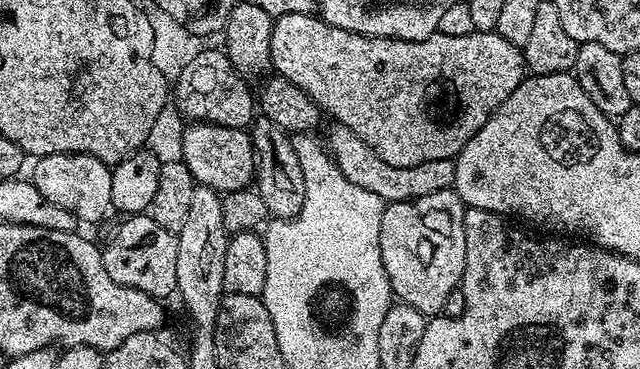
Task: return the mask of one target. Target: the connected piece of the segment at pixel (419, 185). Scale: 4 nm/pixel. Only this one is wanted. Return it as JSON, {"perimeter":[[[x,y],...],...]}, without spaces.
{"perimeter":[[[335,123],[334,129],[324,136],[324,147],[329,152],[336,166],[340,166],[340,172],[350,182],[356,182],[356,186],[364,186],[364,190],[372,190],[372,194],[379,196],[383,202],[395,204],[401,200],[415,200],[424,198],[424,194],[436,194],[454,187],[454,160],[437,160],[436,162],[420,162],[420,166],[388,166],[364,142],[364,138],[356,138],[348,126]]]}

